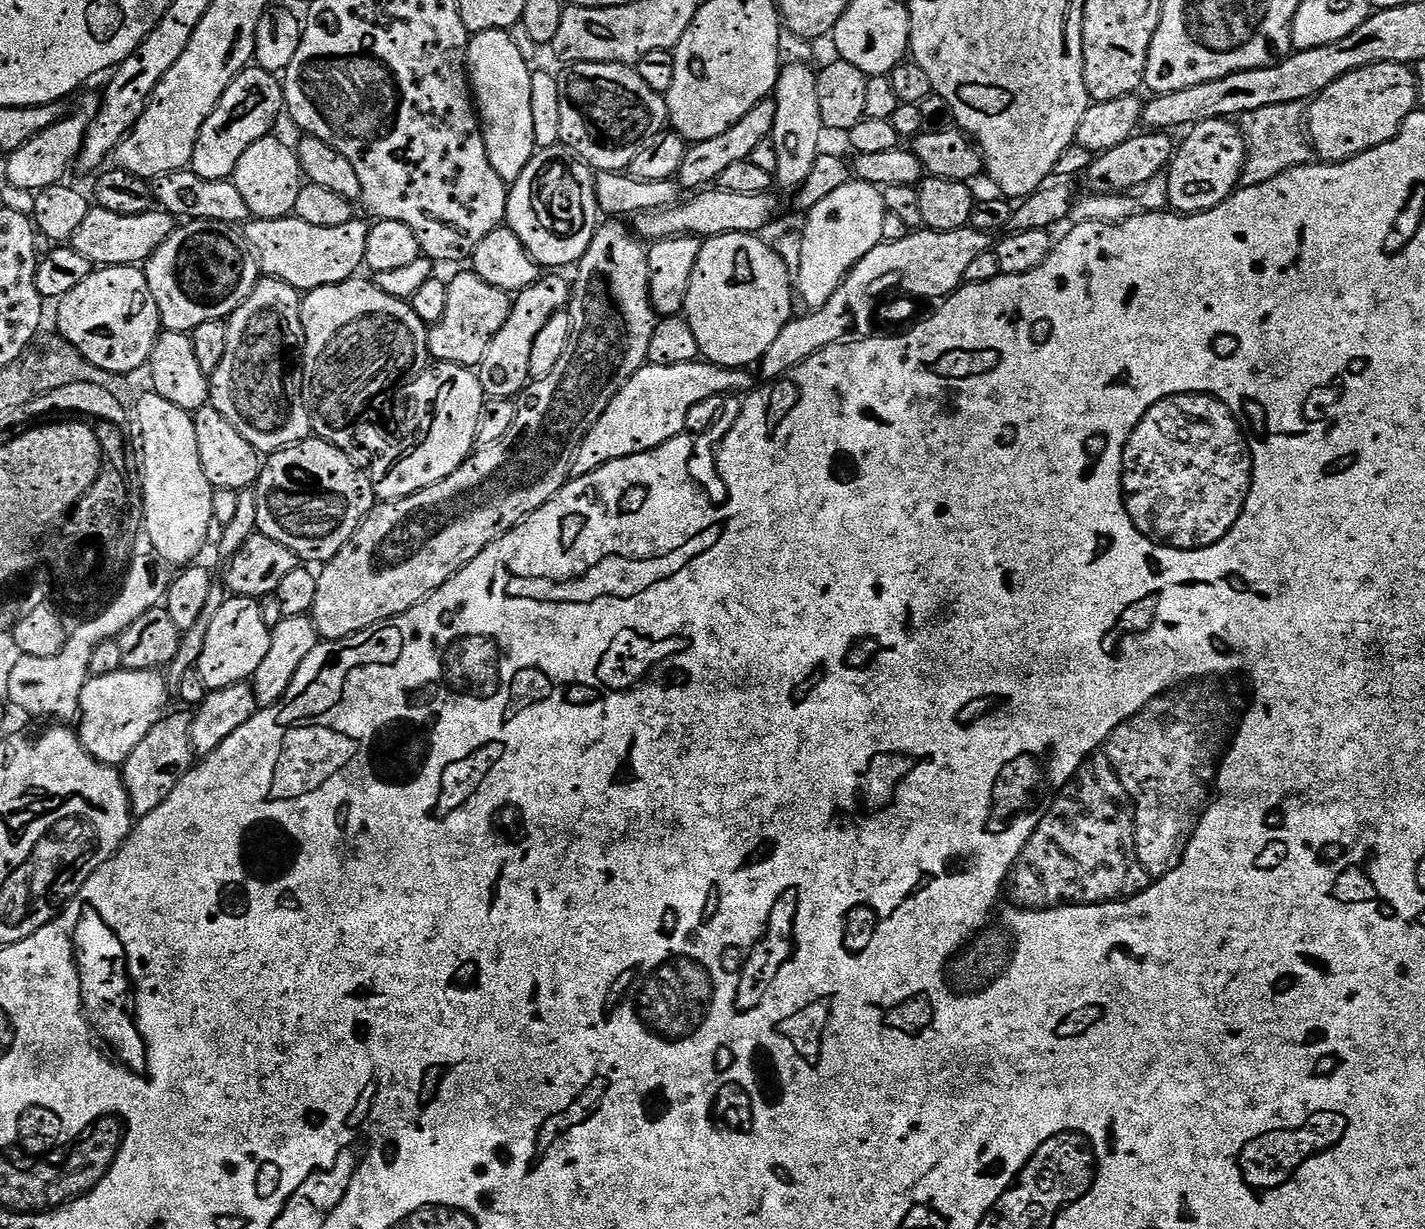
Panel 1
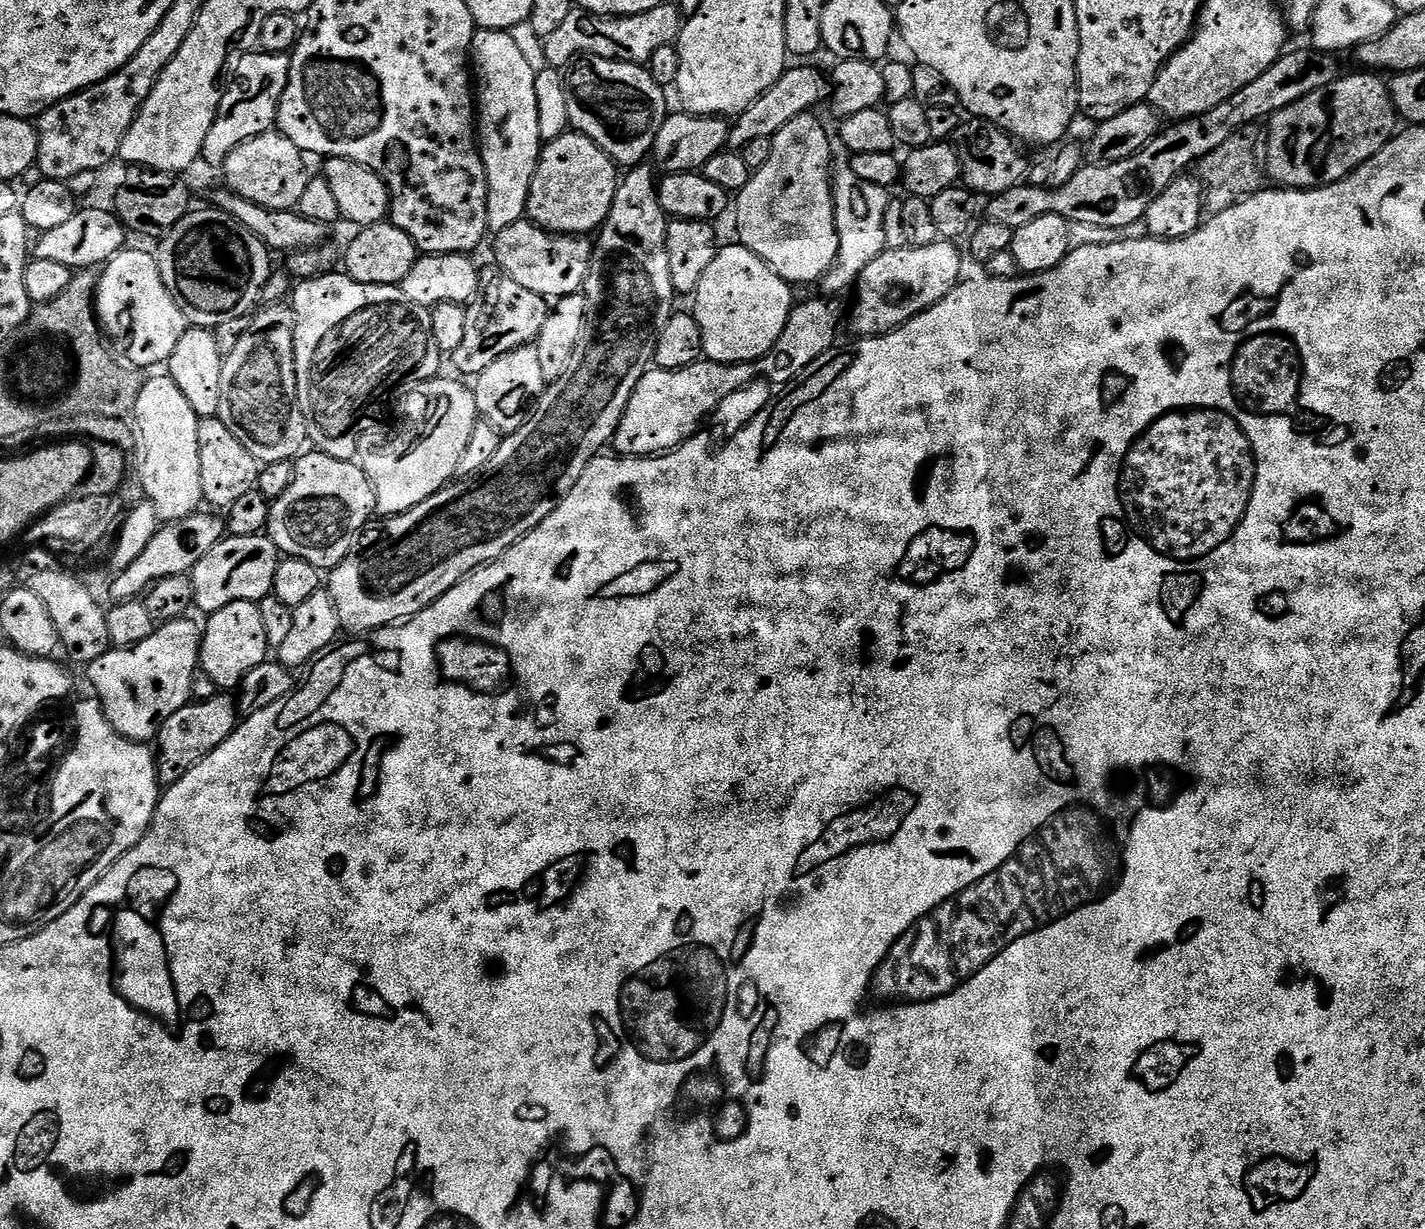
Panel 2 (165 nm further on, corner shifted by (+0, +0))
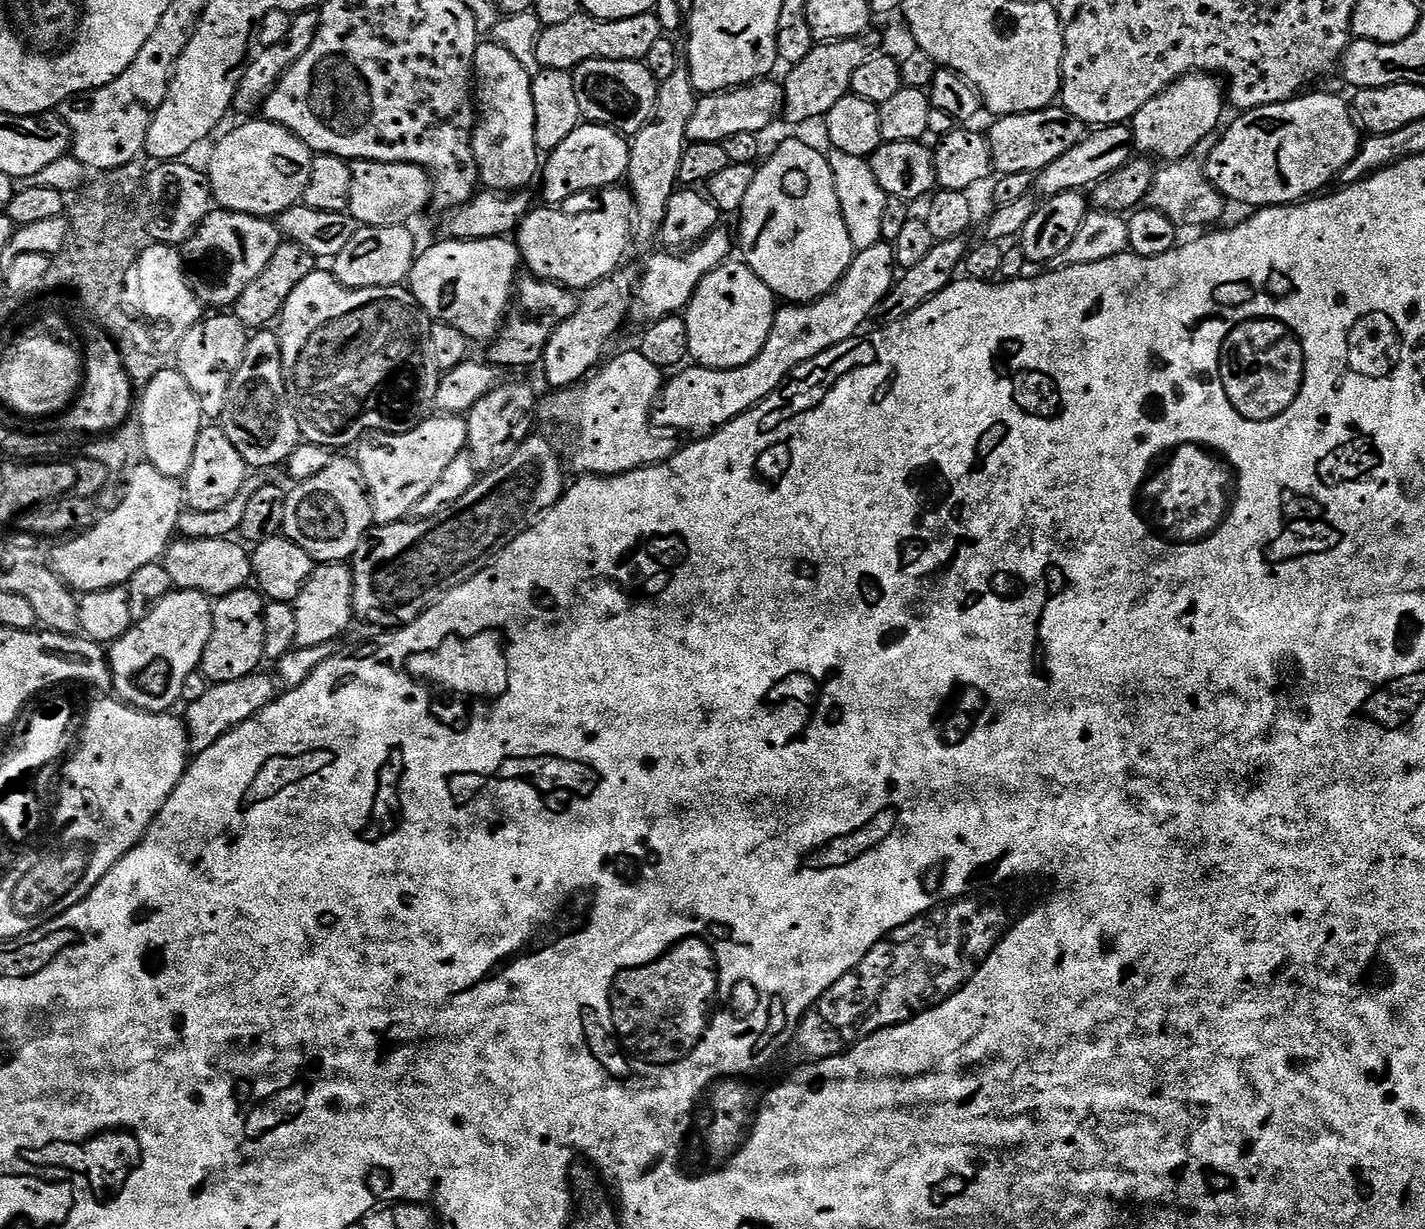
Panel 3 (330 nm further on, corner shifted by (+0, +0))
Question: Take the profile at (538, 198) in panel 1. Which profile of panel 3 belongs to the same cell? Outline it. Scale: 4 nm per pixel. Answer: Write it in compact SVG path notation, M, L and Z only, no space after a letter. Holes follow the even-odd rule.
M581 122L554 151L547 153L542 164L542 180L544 176L544 196L549 205L563 205L563 200L571 196L580 196L583 192L607 190L619 185L628 175L630 162L630 144L615 128L607 128L604 124Z

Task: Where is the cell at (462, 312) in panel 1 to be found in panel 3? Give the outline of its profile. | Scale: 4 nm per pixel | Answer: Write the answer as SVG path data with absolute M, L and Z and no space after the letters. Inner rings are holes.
M531 274L525 275L519 281L514 293L514 303L500 331L487 345L487 363L500 370L539 365L546 350L546 342L550 342L554 330L558 330L558 326L566 322L570 314L574 314L577 303L578 296L573 289L557 284L555 280L537 280Z

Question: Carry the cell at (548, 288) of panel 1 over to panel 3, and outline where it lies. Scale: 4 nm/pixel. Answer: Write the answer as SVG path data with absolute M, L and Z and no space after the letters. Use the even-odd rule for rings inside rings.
M516 380L513 384L501 383L492 389L488 396L481 398L477 404L469 409L466 413L468 422L468 442L467 451L471 452L476 462L477 468L481 473L491 472L493 468L497 468L499 464L503 464L505 460L509 460L511 456L519 450L521 444L528 439L533 431L532 423L536 420L536 392L528 384Z

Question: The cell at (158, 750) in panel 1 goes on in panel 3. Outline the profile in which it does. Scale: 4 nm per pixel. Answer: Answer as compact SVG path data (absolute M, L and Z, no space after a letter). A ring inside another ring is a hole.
M257 670L246 678L238 678L234 682L212 684L198 702L187 705L186 723L188 725L188 742L193 753L199 754L206 751L214 742L218 742L226 734L230 734L242 722L270 706L281 695L282 688L277 677L265 670Z

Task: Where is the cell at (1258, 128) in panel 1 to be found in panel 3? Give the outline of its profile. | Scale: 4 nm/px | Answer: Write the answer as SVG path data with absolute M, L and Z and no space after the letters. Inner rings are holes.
M1216 132L1206 134L1206 138L1202 138L1202 142L1194 146L1189 156L1183 156L1181 160L1171 161L1167 166L1161 167L1157 171L1156 181L1152 183L1152 188L1148 192L1147 207L1166 214L1181 229L1204 230L1209 226L1219 225L1219 220L1224 216L1226 201L1224 195L1208 181L1206 175L1206 158L1214 150L1217 139Z

